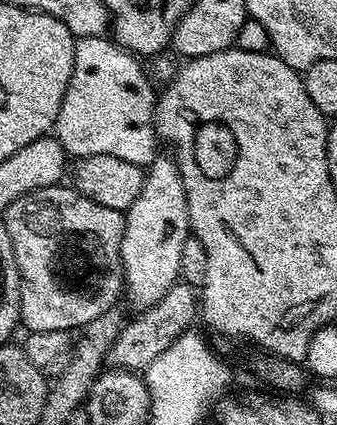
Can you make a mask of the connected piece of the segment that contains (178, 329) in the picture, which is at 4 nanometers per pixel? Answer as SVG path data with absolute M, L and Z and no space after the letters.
M181 281L176 282L176 285L170 288L157 303L142 310L136 316L137 319L124 324L124 329L119 333L119 338L114 341L113 347L110 348L108 364L118 370L144 370L153 359L157 359L162 351L167 350L176 338L192 326L190 324L194 317L197 317L198 311L197 295L192 286L185 285Z

